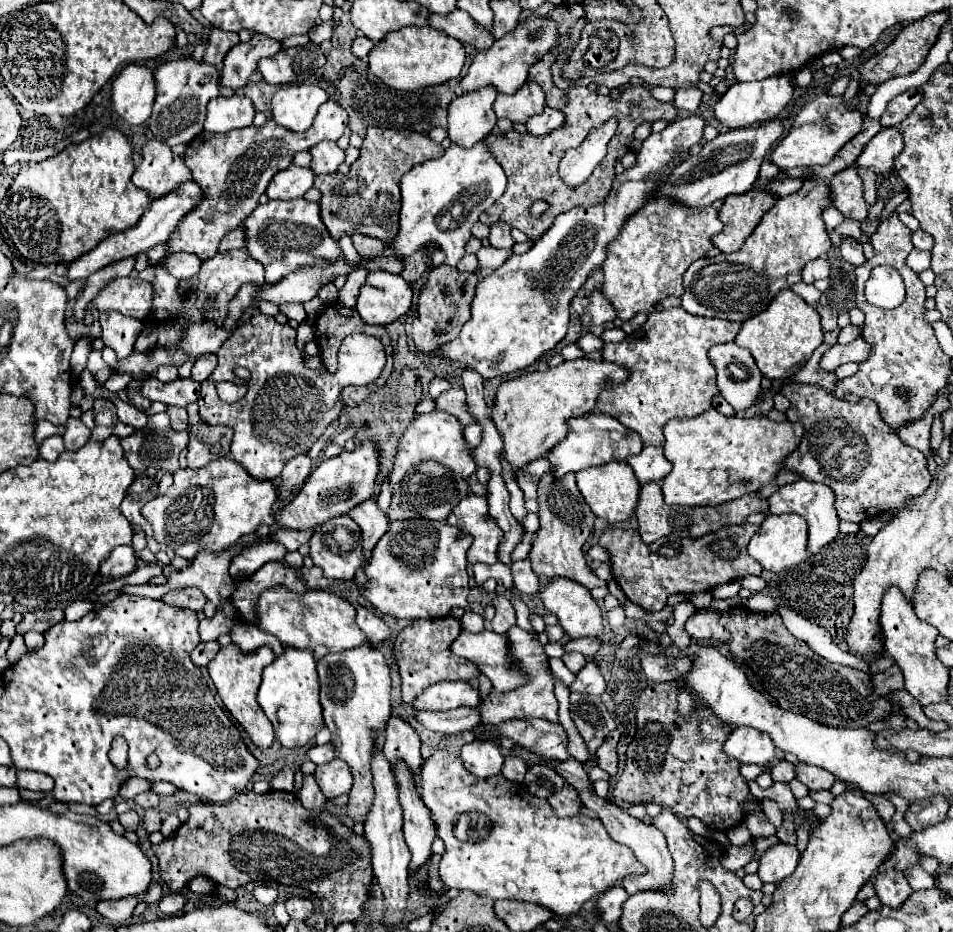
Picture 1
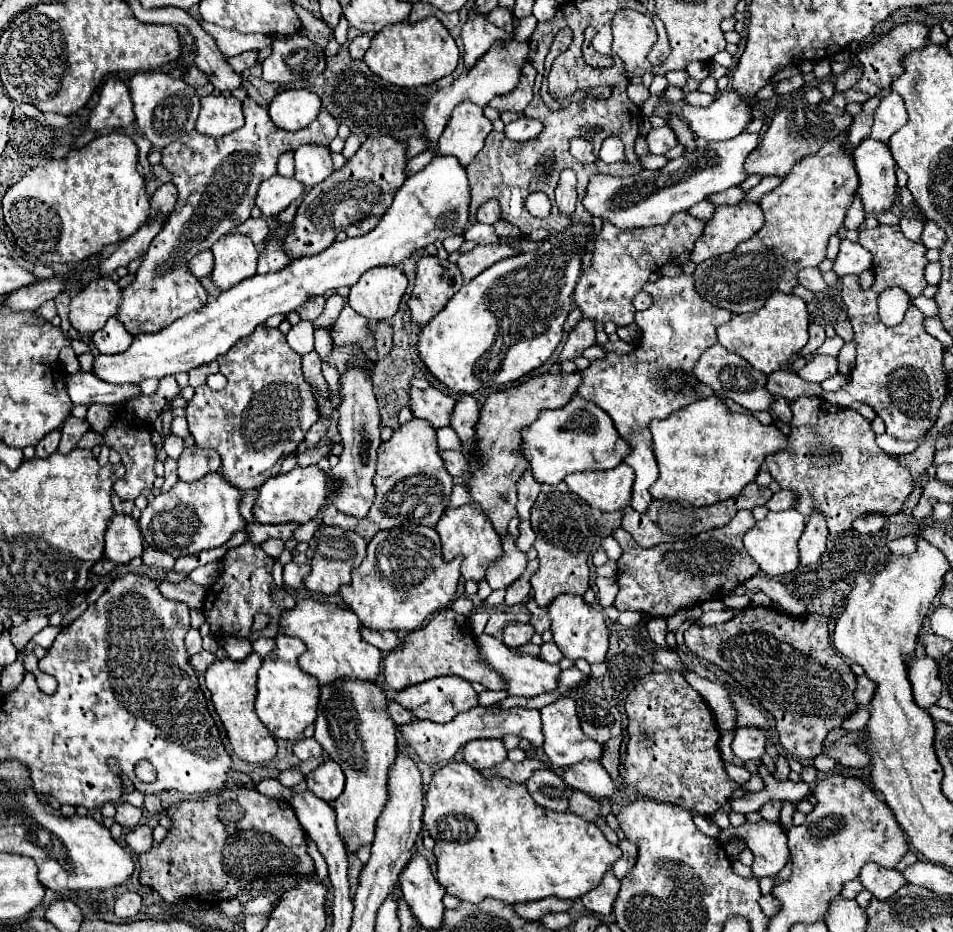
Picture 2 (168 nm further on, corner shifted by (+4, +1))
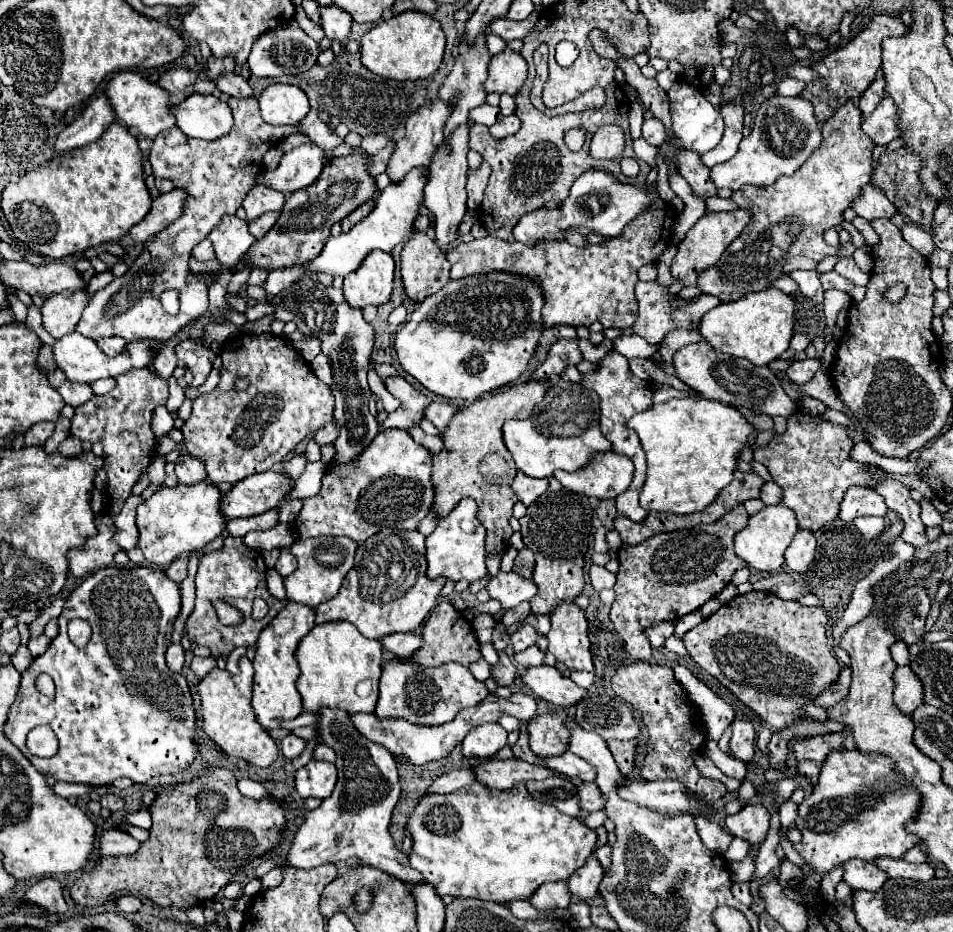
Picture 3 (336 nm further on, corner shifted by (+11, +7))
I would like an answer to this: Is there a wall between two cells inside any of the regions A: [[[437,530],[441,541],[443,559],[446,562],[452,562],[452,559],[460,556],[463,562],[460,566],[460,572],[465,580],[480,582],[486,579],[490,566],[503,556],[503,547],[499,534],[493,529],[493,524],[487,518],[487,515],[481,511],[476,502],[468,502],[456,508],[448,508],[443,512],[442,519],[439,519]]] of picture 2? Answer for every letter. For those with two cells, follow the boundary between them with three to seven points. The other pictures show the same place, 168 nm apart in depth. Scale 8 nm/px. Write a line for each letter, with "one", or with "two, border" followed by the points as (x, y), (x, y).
A: one

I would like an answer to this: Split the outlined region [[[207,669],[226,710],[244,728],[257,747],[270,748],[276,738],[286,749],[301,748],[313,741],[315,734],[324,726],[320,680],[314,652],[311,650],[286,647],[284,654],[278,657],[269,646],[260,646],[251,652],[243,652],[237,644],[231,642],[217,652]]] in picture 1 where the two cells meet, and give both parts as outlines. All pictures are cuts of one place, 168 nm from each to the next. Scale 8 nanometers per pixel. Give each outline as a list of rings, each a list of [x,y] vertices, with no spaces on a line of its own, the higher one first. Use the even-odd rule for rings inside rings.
[[[231,642],[223,646],[207,666],[209,676],[215,683],[226,710],[244,728],[251,741],[262,749],[270,748],[275,737],[271,722],[257,703],[257,694],[262,682],[263,669],[274,662],[275,658],[278,656],[269,646],[260,646],[251,652],[243,652],[237,644]]]
[[[286,647],[284,654],[263,669],[257,703],[273,726],[274,737],[286,749],[301,748],[313,741],[324,726],[314,652]]]

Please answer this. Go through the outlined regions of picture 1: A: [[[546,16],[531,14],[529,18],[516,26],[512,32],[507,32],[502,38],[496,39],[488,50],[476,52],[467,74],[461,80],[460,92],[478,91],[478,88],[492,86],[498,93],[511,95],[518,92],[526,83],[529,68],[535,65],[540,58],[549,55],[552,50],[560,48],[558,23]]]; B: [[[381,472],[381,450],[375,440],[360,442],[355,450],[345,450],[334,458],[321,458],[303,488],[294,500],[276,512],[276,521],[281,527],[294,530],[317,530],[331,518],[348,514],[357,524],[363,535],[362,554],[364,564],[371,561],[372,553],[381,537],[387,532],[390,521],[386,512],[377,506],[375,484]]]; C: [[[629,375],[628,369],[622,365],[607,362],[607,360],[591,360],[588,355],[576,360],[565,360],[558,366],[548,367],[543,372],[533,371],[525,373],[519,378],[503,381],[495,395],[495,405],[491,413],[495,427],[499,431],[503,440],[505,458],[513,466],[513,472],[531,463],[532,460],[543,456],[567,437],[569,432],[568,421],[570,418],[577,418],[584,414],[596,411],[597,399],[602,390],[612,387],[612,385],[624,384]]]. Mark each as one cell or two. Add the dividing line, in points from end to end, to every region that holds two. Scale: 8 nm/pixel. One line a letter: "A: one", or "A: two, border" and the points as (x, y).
A: one
B: two, border (375, 499), (367, 499), (363, 503), (355, 505), (348, 513)
C: one

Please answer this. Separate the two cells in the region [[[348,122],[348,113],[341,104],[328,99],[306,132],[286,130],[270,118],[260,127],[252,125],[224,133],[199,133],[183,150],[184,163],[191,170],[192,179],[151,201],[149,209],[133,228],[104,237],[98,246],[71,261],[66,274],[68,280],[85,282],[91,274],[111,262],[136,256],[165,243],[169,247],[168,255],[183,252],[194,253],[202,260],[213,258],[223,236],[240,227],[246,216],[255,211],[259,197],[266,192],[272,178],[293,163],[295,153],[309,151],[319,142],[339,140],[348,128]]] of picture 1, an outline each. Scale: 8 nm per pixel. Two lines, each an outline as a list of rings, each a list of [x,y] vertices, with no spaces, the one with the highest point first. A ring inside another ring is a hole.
[[[328,99],[306,132],[286,130],[270,118],[260,127],[252,125],[224,133],[199,133],[184,147],[183,157],[192,172],[192,180],[203,189],[204,200],[179,221],[167,241],[168,255],[183,252],[194,253],[202,260],[213,258],[223,236],[240,227],[246,216],[255,211],[259,197],[266,192],[272,178],[293,163],[295,153],[309,151],[319,142],[339,140],[348,128],[348,122],[348,113],[341,104]]]
[[[191,179],[172,189],[172,192],[166,193],[165,196],[159,197],[158,200],[151,201],[149,209],[145,211],[145,214],[141,216],[133,228],[104,237],[98,246],[84,253],[83,256],[79,256],[77,260],[71,261],[71,264],[68,264],[68,273],[66,274],[68,280],[85,282],[91,274],[107,267],[107,264],[111,264],[111,262],[136,256],[139,252],[147,251],[153,246],[167,243],[172,232],[175,232],[179,226],[179,221],[183,220],[184,216],[187,216],[188,212],[192,212],[196,206],[200,206],[202,200],[204,200],[203,189]]]

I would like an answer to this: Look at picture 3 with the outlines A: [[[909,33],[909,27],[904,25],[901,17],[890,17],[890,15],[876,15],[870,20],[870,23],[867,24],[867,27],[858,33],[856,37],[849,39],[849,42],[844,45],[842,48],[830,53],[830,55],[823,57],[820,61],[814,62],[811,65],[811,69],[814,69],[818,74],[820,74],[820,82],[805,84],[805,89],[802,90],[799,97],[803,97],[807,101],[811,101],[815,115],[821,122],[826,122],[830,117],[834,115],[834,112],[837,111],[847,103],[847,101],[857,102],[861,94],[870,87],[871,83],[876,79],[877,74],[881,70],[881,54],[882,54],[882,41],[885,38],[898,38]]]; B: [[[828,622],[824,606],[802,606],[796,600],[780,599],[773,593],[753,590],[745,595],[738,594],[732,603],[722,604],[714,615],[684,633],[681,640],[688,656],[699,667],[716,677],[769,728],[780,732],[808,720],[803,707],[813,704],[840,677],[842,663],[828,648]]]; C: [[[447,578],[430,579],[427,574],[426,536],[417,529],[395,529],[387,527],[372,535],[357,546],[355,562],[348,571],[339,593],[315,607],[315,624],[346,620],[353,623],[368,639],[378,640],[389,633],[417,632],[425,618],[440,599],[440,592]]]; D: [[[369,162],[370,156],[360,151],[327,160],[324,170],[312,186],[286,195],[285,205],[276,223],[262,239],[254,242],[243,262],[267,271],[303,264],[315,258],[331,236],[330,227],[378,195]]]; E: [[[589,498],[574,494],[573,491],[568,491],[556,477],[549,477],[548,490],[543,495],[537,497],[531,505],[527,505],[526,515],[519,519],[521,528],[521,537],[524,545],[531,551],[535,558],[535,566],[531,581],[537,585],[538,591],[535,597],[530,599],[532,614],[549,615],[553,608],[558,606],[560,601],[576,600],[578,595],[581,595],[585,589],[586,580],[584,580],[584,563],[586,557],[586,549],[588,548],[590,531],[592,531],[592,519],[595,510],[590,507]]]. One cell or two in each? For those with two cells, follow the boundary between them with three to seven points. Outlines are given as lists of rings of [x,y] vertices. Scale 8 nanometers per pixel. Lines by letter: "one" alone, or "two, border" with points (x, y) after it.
A: one
B: one
C: one
D: one
E: one

